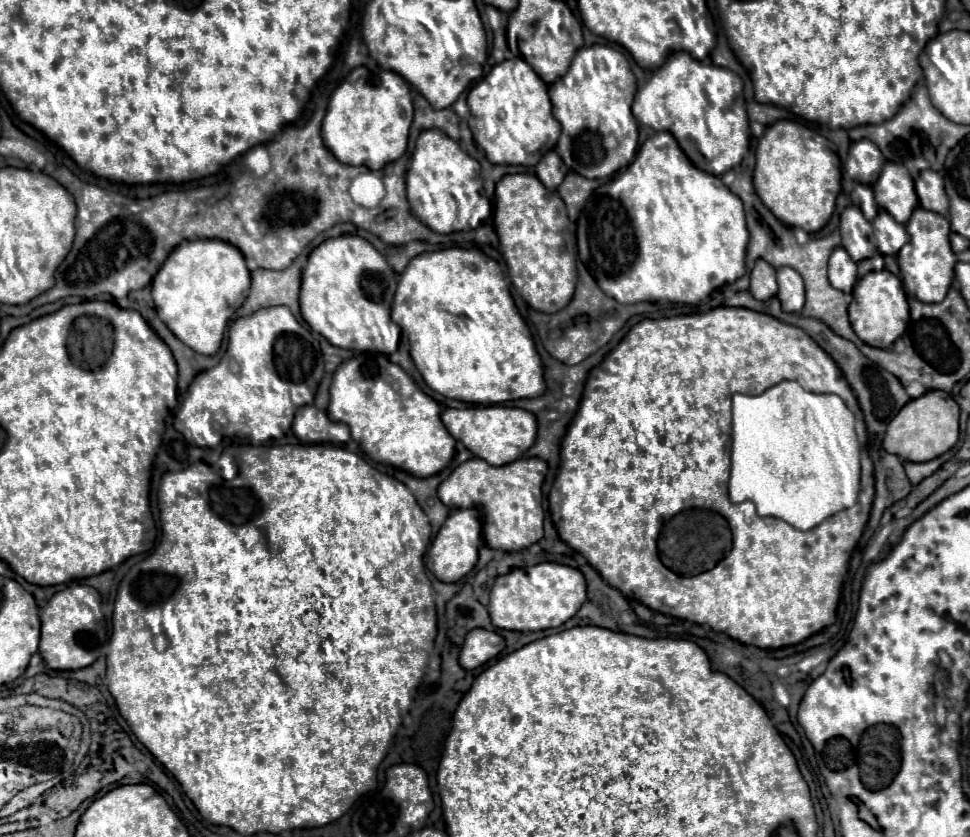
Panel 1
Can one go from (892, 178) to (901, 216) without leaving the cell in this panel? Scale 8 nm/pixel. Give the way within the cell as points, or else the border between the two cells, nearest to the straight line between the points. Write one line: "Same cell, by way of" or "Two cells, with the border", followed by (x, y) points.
Same cell, by way of (906, 186)

